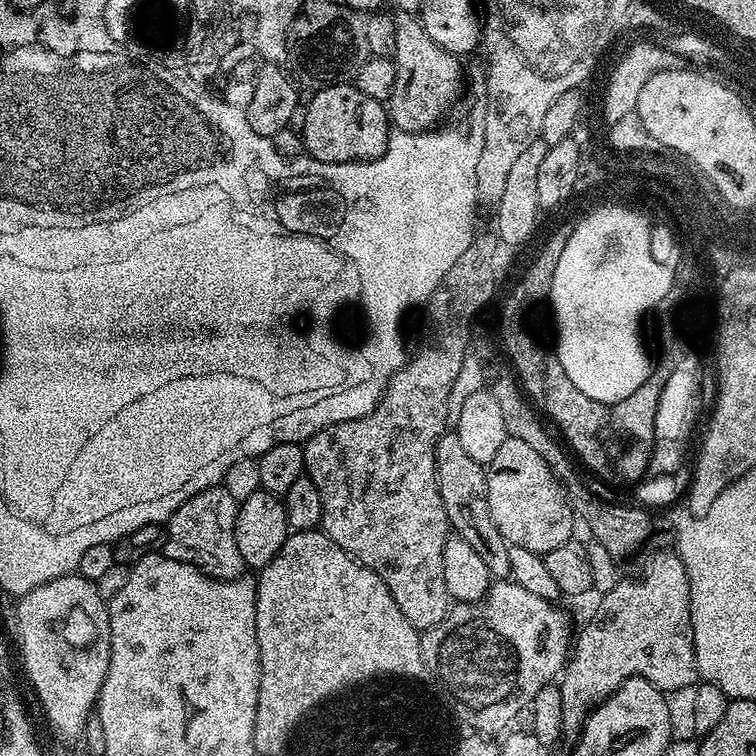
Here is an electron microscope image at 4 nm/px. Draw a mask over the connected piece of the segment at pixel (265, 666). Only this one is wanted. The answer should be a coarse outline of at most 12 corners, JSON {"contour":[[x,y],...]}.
{"contour":[[296,530],[256,581],[257,752],[328,688],[420,672],[378,574]]}

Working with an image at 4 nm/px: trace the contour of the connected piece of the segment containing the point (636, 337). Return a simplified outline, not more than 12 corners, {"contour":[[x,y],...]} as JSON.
{"contour":[[632,212],[571,229],[554,351],[611,406],[648,380],[640,304],[668,276]]}

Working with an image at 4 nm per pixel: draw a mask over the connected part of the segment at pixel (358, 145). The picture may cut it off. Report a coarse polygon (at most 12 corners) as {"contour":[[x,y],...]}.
{"contour":[[352,82],[303,109],[303,151],[341,164],[386,150],[388,109]]}

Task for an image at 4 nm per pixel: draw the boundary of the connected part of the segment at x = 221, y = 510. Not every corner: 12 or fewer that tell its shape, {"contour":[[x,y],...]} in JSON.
{"contour":[[194,494],[166,521],[163,555],[215,580],[246,565],[234,539],[238,501]]}

